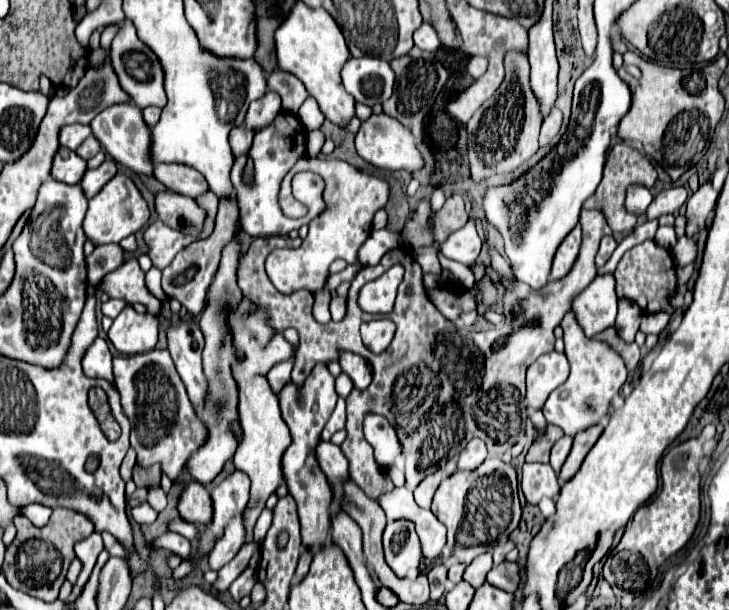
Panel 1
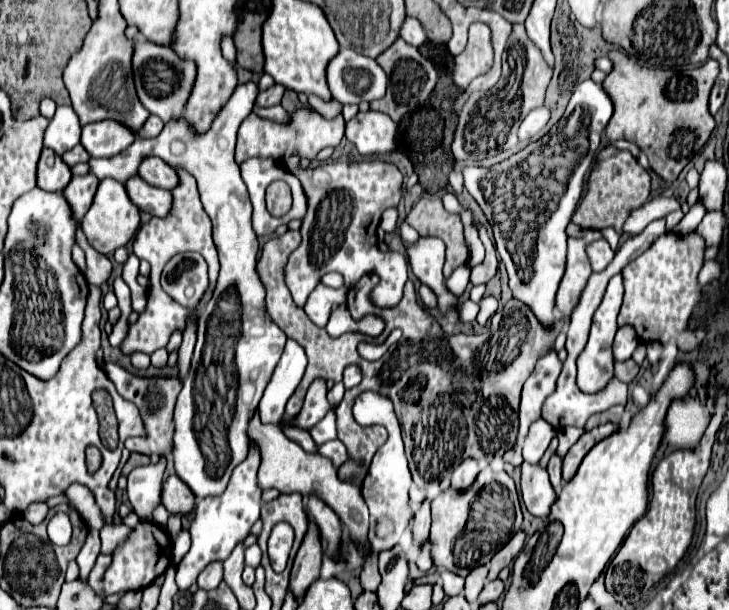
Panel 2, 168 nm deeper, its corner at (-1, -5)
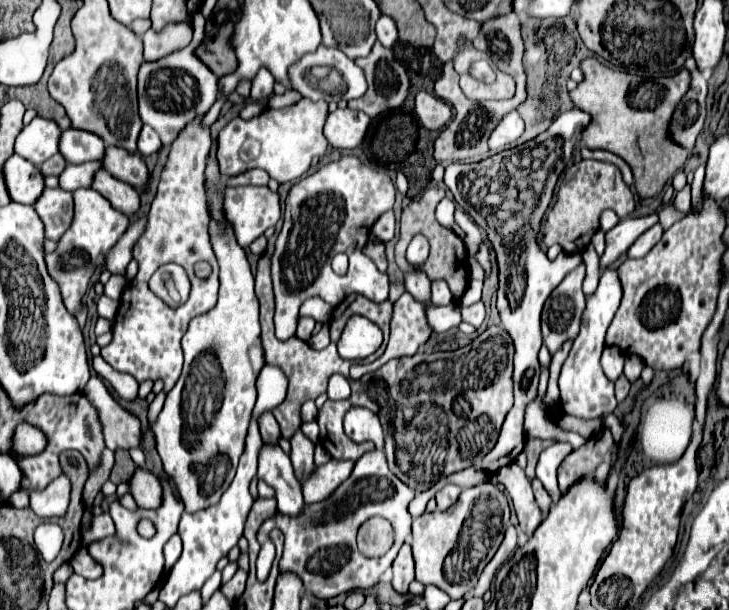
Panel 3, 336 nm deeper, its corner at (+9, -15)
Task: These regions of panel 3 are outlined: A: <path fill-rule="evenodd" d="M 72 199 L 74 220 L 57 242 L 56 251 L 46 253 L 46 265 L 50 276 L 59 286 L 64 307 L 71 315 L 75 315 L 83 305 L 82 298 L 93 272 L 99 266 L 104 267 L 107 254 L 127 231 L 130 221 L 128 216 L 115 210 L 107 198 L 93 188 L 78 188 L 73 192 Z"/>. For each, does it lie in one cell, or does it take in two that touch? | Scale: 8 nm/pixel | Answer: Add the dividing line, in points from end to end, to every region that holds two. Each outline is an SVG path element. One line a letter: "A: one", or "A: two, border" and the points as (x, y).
A: one

